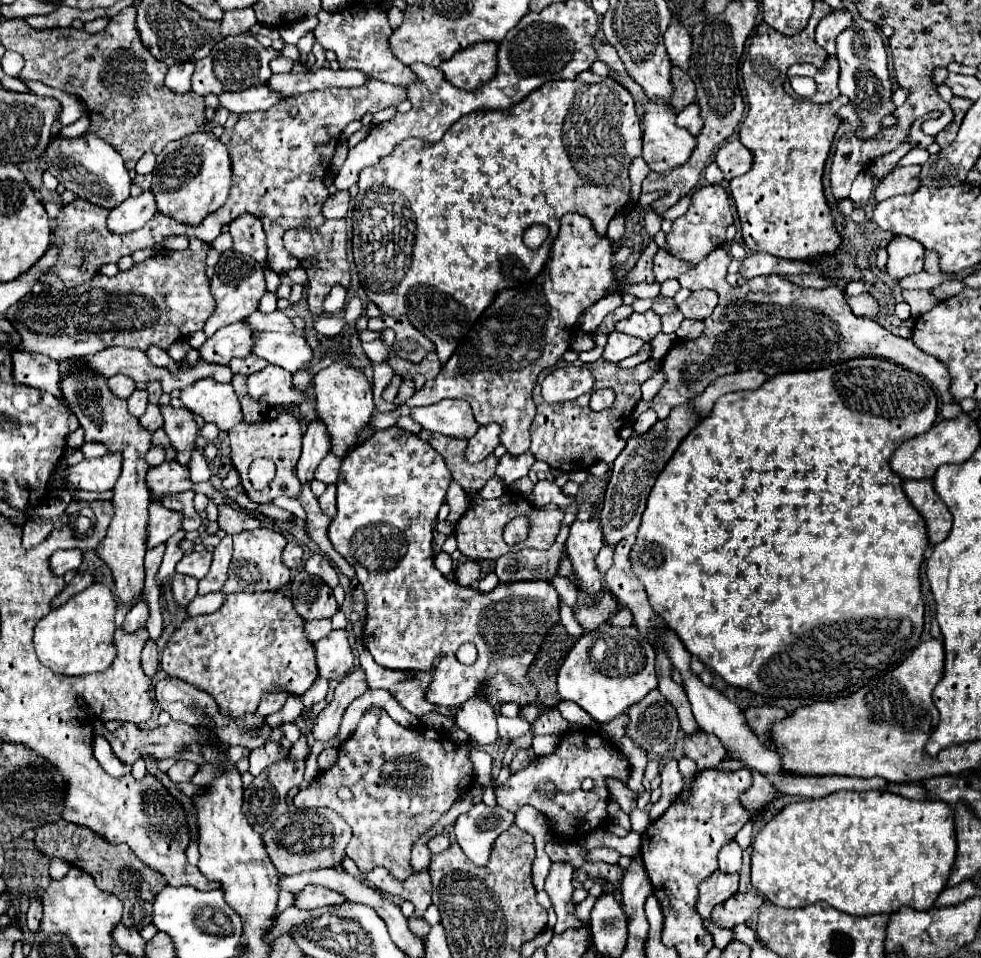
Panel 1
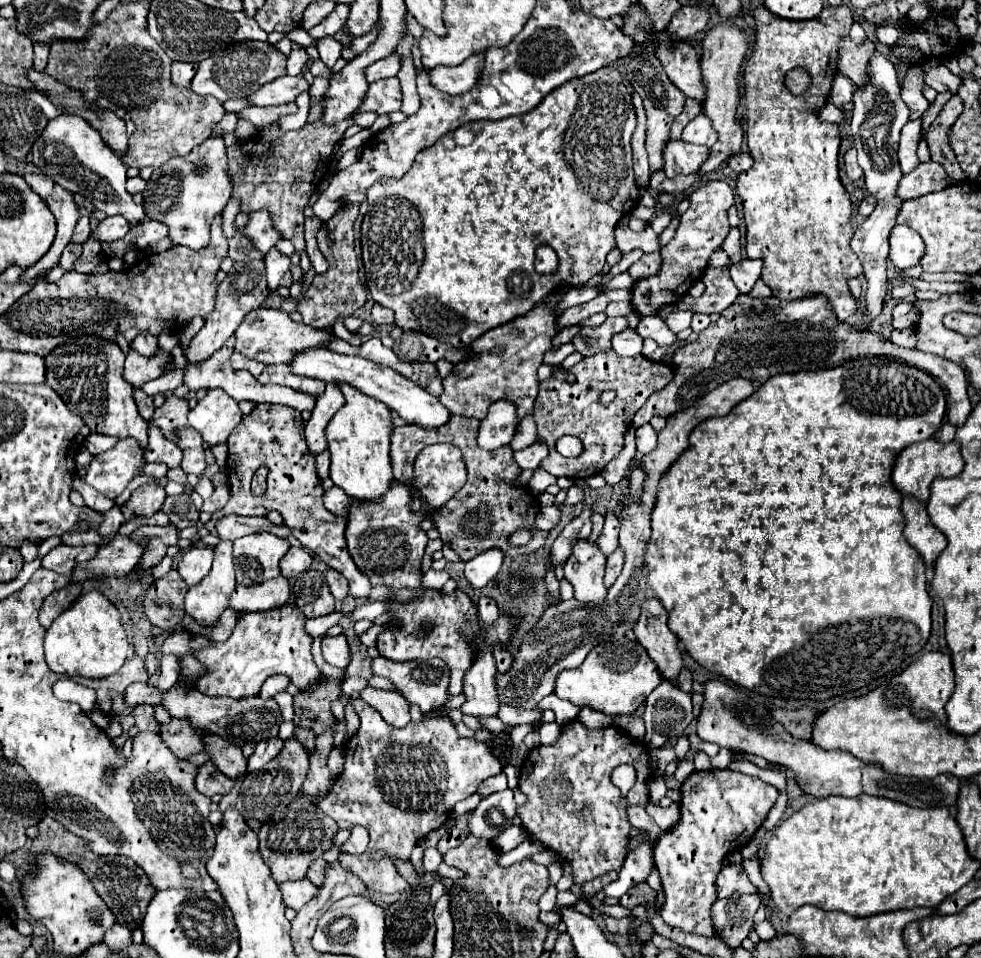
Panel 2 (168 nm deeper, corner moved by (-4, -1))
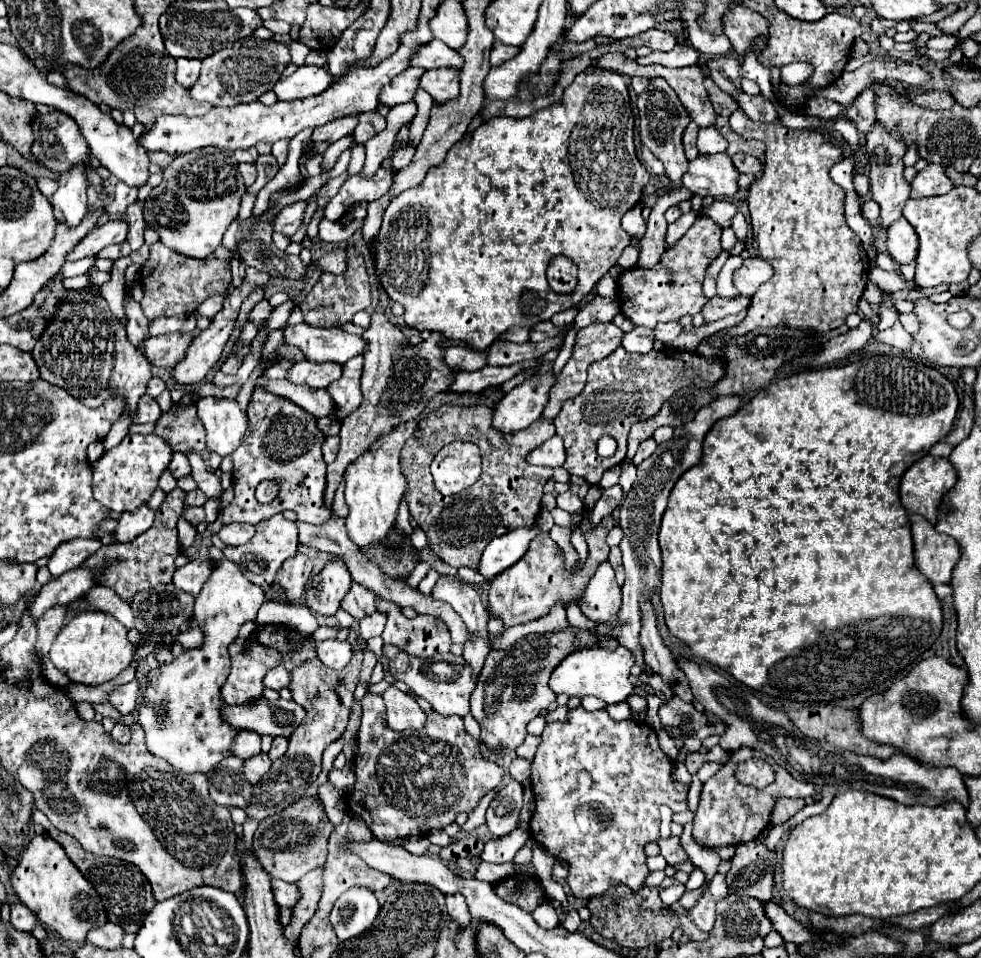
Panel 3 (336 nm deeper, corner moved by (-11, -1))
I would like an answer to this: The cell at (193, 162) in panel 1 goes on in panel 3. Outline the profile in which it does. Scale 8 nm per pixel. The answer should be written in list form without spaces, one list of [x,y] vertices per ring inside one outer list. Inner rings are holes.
[[[208,146],[206,150],[194,150],[190,154],[182,154],[170,166],[164,168],[164,178],[160,186],[152,188],[150,196],[144,202],[144,220],[148,228],[158,232],[160,240],[166,246],[192,258],[208,258],[222,242],[226,228],[236,220],[240,198],[244,196],[244,192],[246,186],[242,174],[238,172],[238,162],[234,154],[218,146]]]

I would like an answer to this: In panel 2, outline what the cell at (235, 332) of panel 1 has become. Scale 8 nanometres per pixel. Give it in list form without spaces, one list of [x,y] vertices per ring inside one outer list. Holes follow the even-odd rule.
[[[259,308],[247,314],[237,328],[237,344],[235,350],[243,352],[245,356],[259,360],[263,364],[289,364],[299,352],[311,350],[311,348],[325,348],[329,346],[331,332],[327,330],[315,330],[303,322],[293,322],[287,312],[273,310],[273,308]]]

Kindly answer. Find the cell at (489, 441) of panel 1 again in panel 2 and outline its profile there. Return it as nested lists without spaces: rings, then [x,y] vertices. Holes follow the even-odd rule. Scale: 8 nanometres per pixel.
[[[493,402],[479,426],[479,448],[497,450],[499,446],[507,446],[515,436],[515,422],[519,420],[515,418],[513,402]]]

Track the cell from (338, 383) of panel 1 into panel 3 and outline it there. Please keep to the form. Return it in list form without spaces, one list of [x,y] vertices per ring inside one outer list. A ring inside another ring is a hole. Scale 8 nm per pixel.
[[[416,420],[406,424],[398,424],[390,434],[378,438],[370,448],[358,456],[344,472],[346,482],[346,504],[350,514],[346,518],[346,528],[350,540],[360,548],[370,548],[372,544],[380,544],[398,516],[398,504],[406,490],[406,478],[400,470],[400,450],[404,442],[412,436],[416,428]]]

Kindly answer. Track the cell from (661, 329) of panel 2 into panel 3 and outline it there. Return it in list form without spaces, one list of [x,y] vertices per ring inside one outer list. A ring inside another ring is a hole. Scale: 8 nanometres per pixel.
[[[660,322],[654,328],[656,340],[664,342],[664,344],[672,344],[672,340],[676,340],[676,336],[682,332],[682,326],[678,322]]]

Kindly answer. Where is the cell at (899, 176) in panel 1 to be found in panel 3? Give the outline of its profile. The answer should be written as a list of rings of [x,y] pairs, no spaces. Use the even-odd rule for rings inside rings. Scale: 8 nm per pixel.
[[[928,164],[924,170],[916,174],[912,180],[912,198],[928,198],[928,196],[938,196],[946,194],[954,188],[952,180],[946,176],[944,168],[938,164]]]

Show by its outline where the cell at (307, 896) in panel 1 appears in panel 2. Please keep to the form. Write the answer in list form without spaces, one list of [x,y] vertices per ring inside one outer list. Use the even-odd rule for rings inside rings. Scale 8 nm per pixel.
[[[307,878],[293,880],[293,882],[281,882],[279,888],[281,888],[281,894],[283,894],[283,904],[287,908],[293,908],[293,910],[301,910],[319,890]]]

